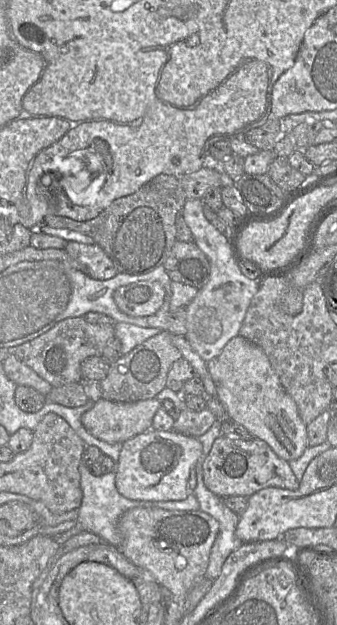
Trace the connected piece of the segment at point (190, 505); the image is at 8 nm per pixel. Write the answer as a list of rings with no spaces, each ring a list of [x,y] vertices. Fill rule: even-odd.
[[[80,462],[80,487],[83,493],[81,506],[78,508],[78,523],[83,527],[83,531],[98,535],[103,542],[120,547],[123,542],[122,534],[119,530],[119,519],[128,510],[133,508],[160,508],[167,511],[194,511],[200,510],[200,505],[193,493],[181,501],[140,501],[130,500],[123,497],[116,489],[115,476],[117,464],[114,463],[112,472],[102,476],[93,476],[88,467]]]

